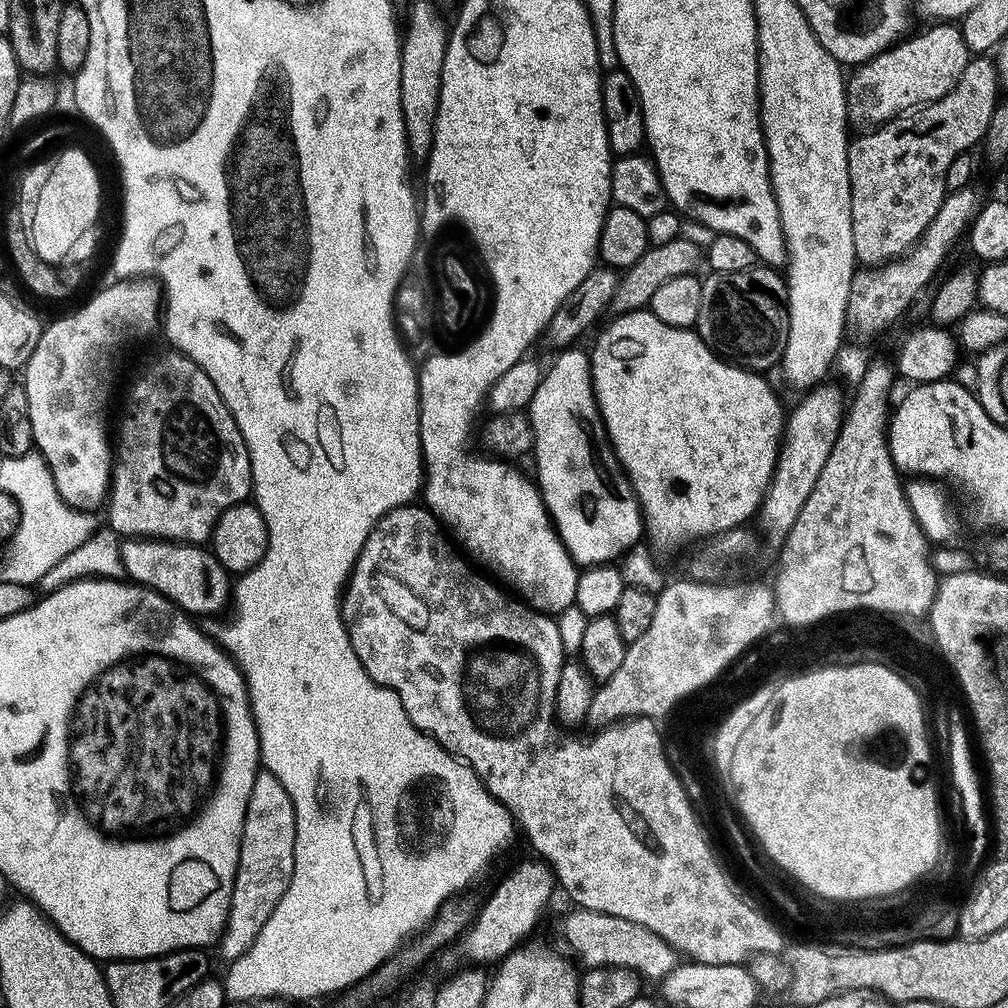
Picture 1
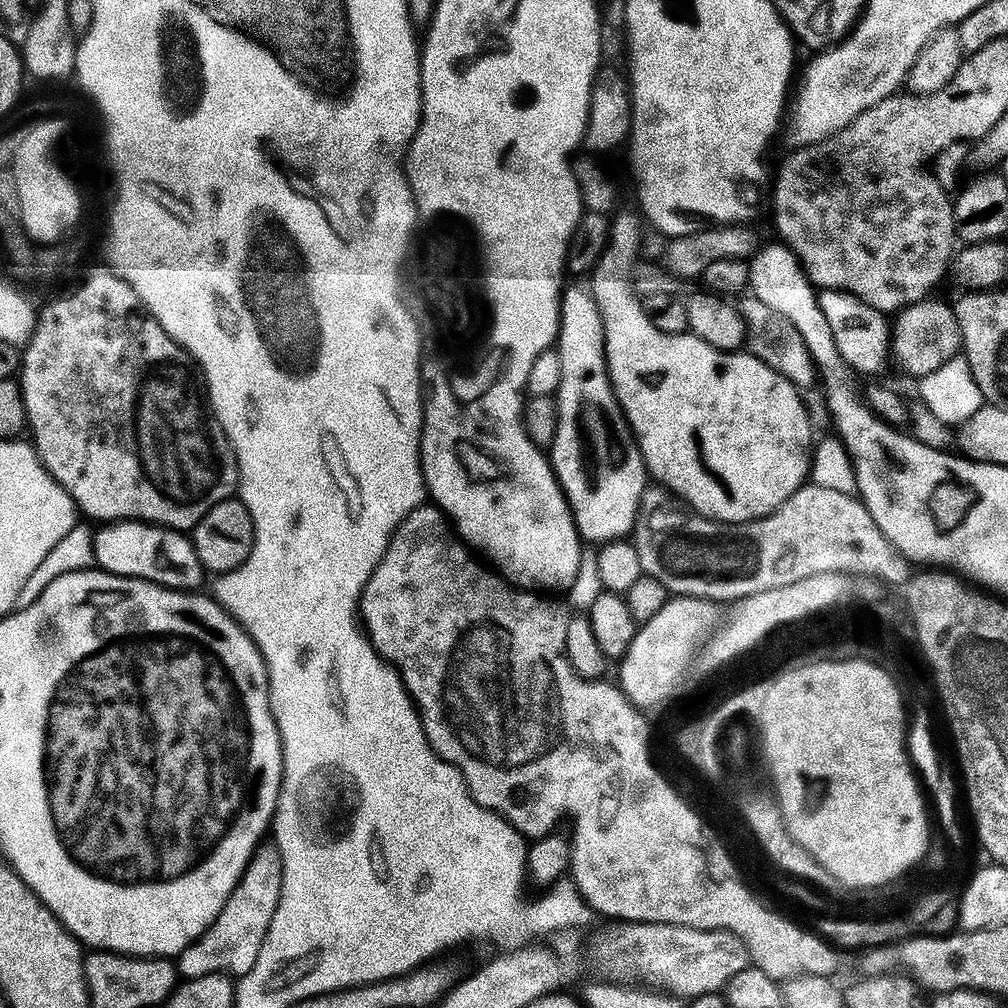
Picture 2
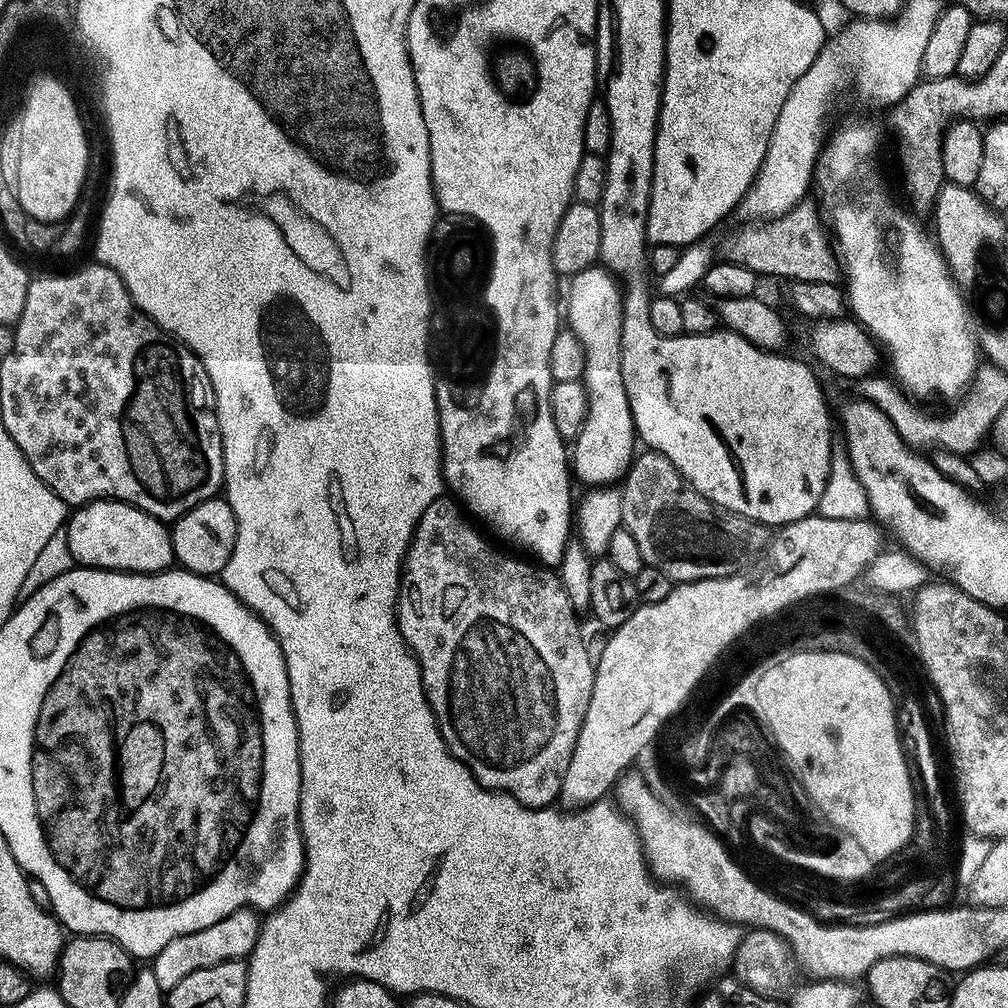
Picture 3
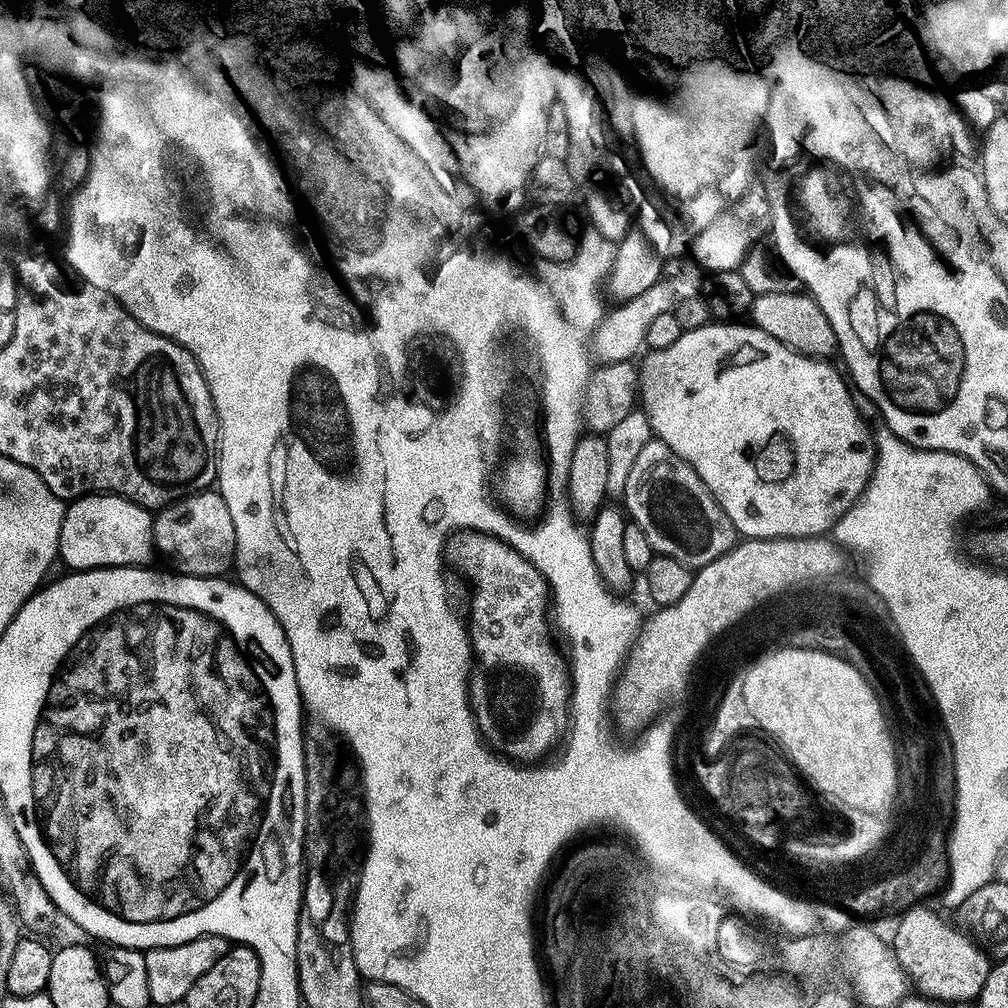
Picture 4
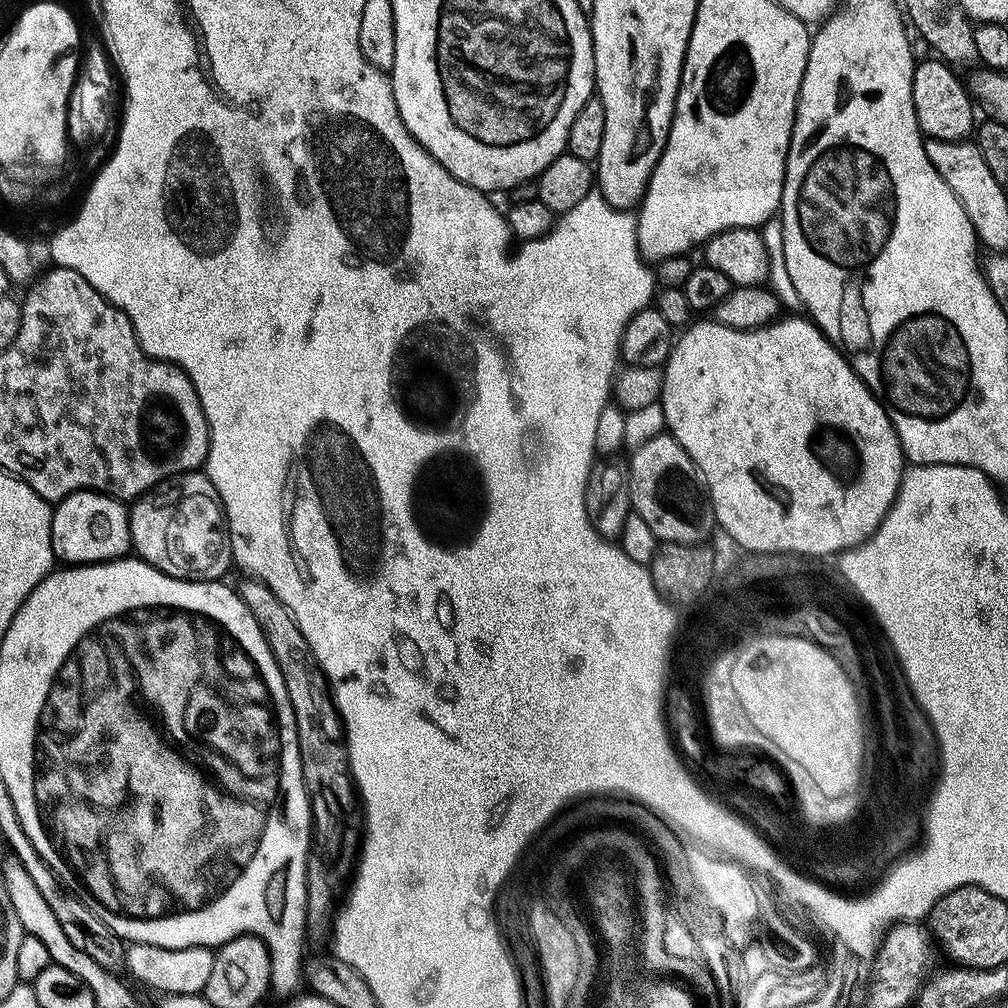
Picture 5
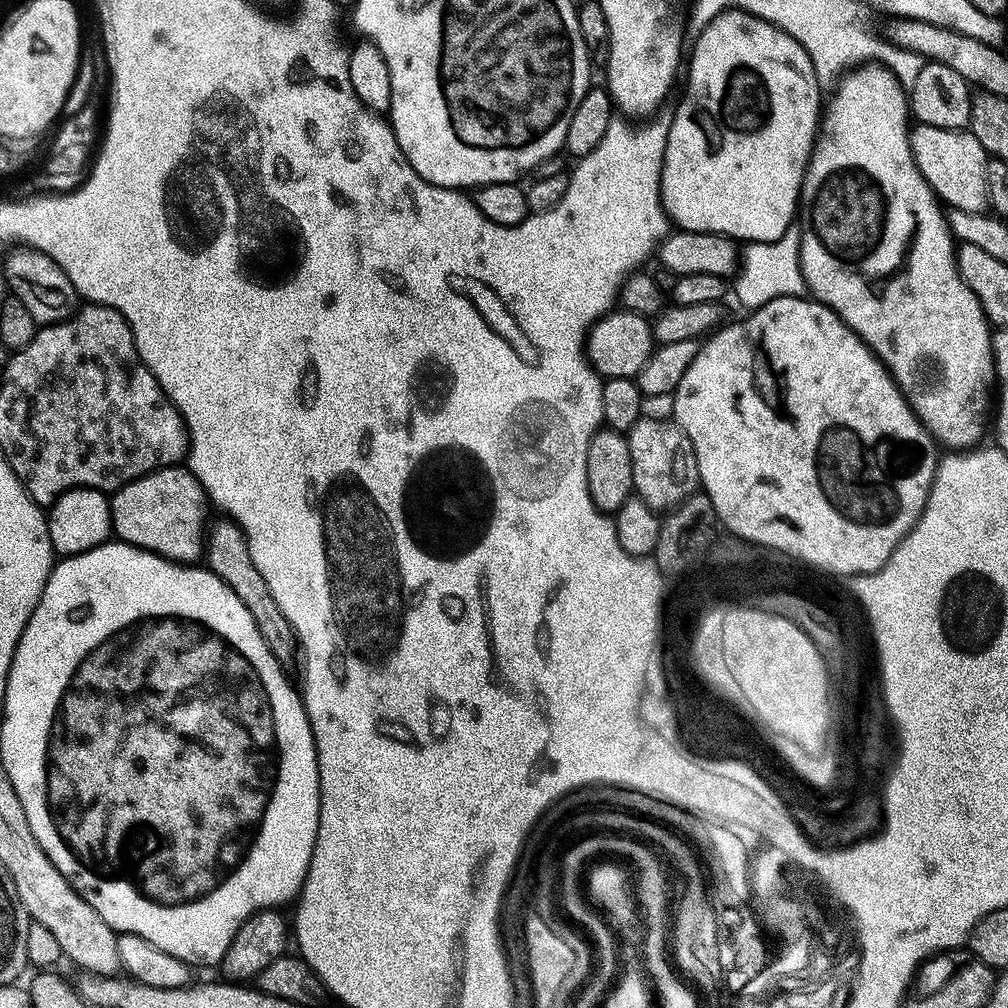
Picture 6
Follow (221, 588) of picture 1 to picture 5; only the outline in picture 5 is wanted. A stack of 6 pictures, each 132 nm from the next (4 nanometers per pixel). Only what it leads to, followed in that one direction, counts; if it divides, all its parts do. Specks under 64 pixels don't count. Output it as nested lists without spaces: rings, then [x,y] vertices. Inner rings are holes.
[[[75,492],[52,509],[52,554],[68,566],[102,564],[129,555],[132,546],[129,509],[103,492]]]

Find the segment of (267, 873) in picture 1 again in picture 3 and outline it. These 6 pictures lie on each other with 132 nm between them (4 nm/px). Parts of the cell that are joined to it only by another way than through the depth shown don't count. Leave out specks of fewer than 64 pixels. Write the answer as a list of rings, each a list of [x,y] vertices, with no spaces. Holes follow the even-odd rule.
[[[240,908],[226,918],[214,922],[214,926],[206,926],[206,930],[179,936],[162,946],[159,954],[150,960],[154,978],[158,978],[158,986],[167,994],[171,988],[178,986],[178,982],[182,982],[182,978],[186,978],[186,974],[194,974],[194,970],[206,970],[206,966],[218,966],[222,962],[244,960],[251,956],[262,927],[261,917],[256,916],[259,915],[253,909]]]

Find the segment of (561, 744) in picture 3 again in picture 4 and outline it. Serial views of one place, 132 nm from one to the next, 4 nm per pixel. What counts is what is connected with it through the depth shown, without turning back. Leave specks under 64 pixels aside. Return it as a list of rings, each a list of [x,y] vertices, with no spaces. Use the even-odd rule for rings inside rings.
[[[453,532],[448,537],[448,543],[444,546],[444,559],[451,567],[453,564],[472,583],[472,601],[468,604],[468,612],[466,608],[466,627],[468,629],[468,638],[472,641],[475,671],[471,673],[468,685],[468,703],[472,709],[472,715],[476,718],[476,728],[488,747],[495,750],[499,755],[513,762],[531,765],[537,758],[547,757],[544,755],[555,746],[556,739],[558,739],[558,744],[561,737],[567,733],[570,723],[570,669],[561,649],[559,652],[552,645],[553,633],[550,631],[550,593],[548,584],[544,581],[544,576],[541,575],[539,570],[533,567],[531,562],[525,559],[524,556],[515,552],[510,545],[505,544],[497,536],[487,536],[484,532]]]

